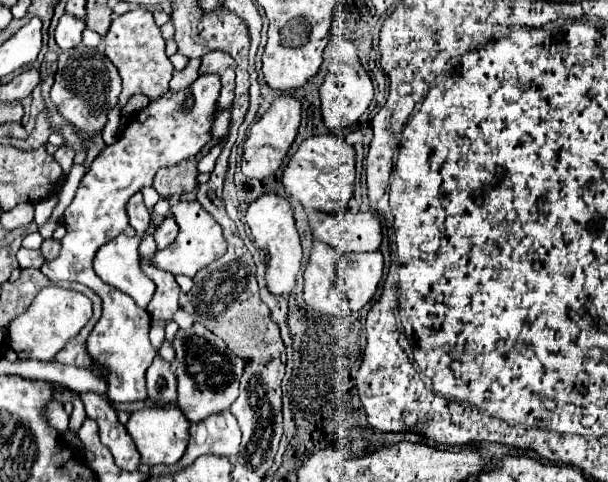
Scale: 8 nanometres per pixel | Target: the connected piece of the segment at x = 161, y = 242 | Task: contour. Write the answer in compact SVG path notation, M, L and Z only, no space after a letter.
M167 216L161 224L159 224L159 228L155 230L155 242L157 242L157 248L159 250L163 250L163 248L167 248L175 238L177 238L177 232L179 232L179 226L177 226L177 222L175 222L175 218L173 216Z

